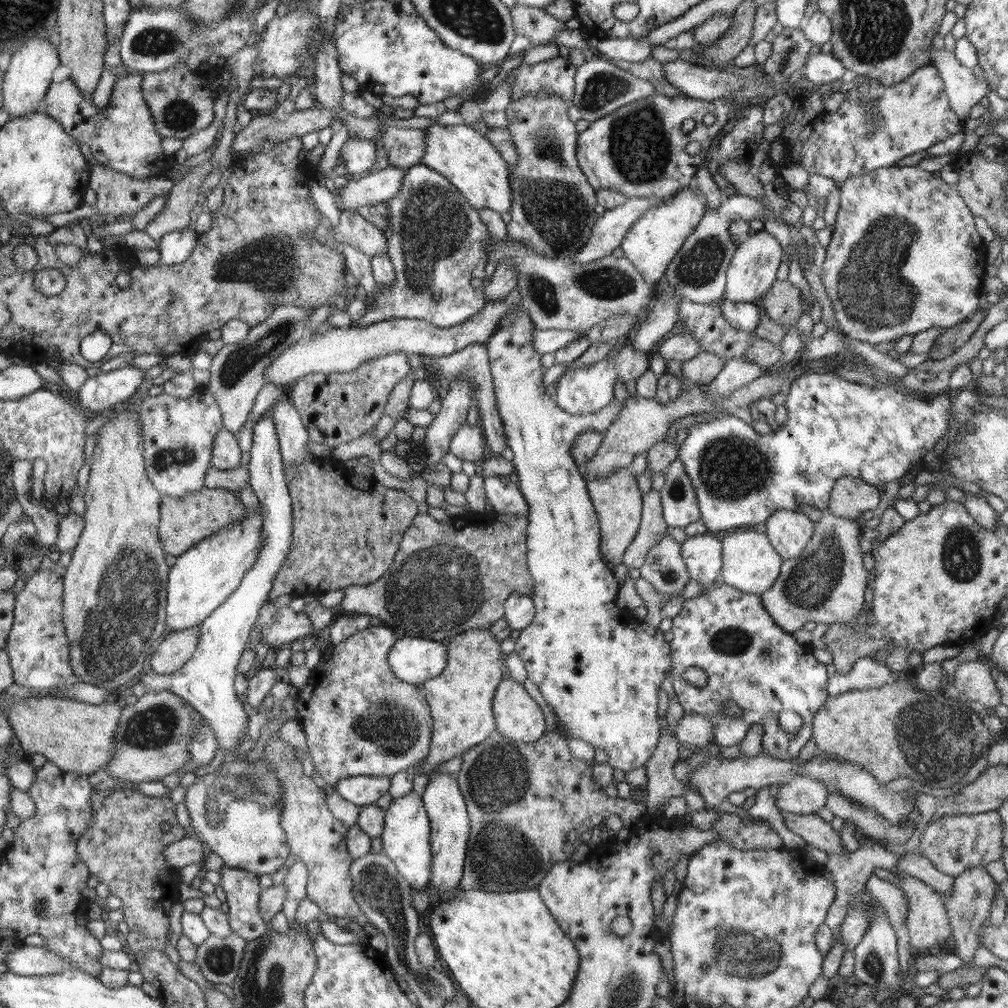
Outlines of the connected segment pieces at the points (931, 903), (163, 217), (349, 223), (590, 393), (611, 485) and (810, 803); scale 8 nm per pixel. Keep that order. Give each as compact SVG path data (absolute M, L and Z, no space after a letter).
M897 872L897 880L892 883L904 891L908 900L908 919L906 925L910 936L910 944L915 952L941 952L945 941L952 936L950 925L941 895L936 893L930 886L923 884L920 880L911 878L903 873Z
M209 160L195 168L182 182L173 182L168 192L168 202L160 214L156 214L145 226L145 232L156 240L161 240L164 234L170 234L176 230L187 228L190 220L190 212L198 203L198 194L203 182L212 170Z
M342 210L339 224L331 226L328 238L331 244L346 243L362 250L366 256L374 257L388 255L388 239L384 230L374 223L368 222L354 210Z
M625 343L616 354L608 354L597 364L564 372L556 382L558 398L557 406L571 416L596 415L602 408L608 407L615 400L614 386L617 380L626 383L637 380L650 365L650 354L642 354L632 344Z
M629 468L610 472L606 478L586 480L588 494L596 510L600 525L600 550L602 558L609 567L622 564L624 552L634 540L642 523L643 498L635 475Z
M794 776L776 793L776 808L790 814L814 814L826 806L829 790L808 776Z

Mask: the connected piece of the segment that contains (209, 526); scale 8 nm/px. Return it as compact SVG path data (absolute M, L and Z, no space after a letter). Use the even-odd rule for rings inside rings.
M204 487L198 492L188 492L184 498L170 498L162 496L160 502L160 524L158 538L164 551L178 556L204 540L228 528L232 524L242 523L247 518L246 506L239 500L236 493L224 488Z

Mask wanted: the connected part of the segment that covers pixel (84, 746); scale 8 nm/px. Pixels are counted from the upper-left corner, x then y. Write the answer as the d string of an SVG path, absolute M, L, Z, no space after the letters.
M38 696L26 702L14 702L8 708L8 721L14 729L14 741L28 758L34 752L43 754L46 760L58 768L74 774L94 774L108 766L114 758L114 736L121 719L123 703L118 699L102 704L88 704L74 699Z

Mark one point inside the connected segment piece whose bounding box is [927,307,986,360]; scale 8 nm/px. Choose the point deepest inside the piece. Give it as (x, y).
(952, 338)

